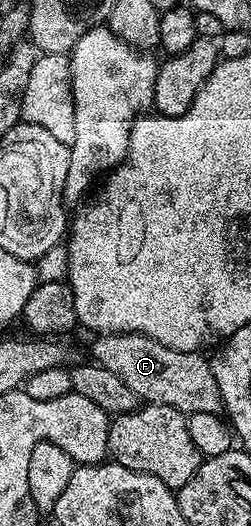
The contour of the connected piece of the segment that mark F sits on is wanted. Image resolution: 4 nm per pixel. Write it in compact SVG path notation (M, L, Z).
M102 334L92 340L92 361L107 368L107 372L115 372L142 403L175 408L186 416L195 412L222 413L213 363L206 355L204 358L204 353L167 348L146 334Z

